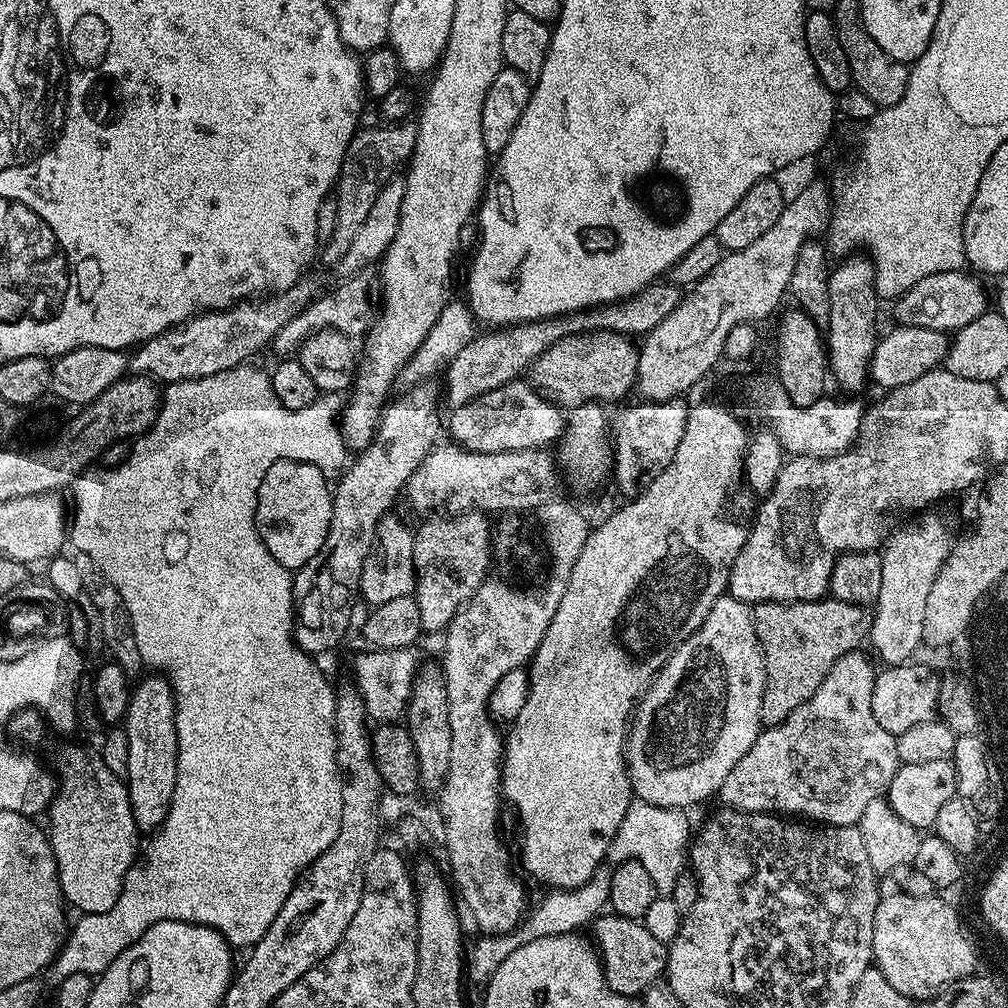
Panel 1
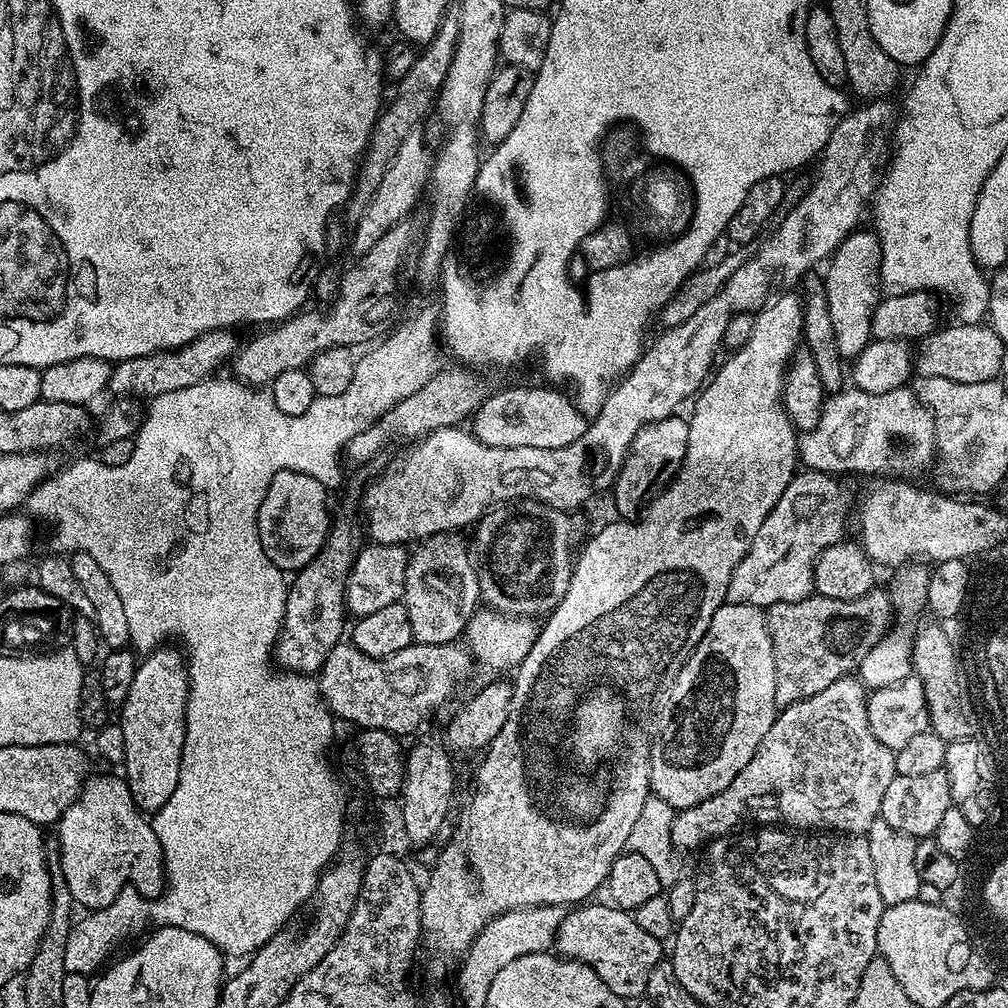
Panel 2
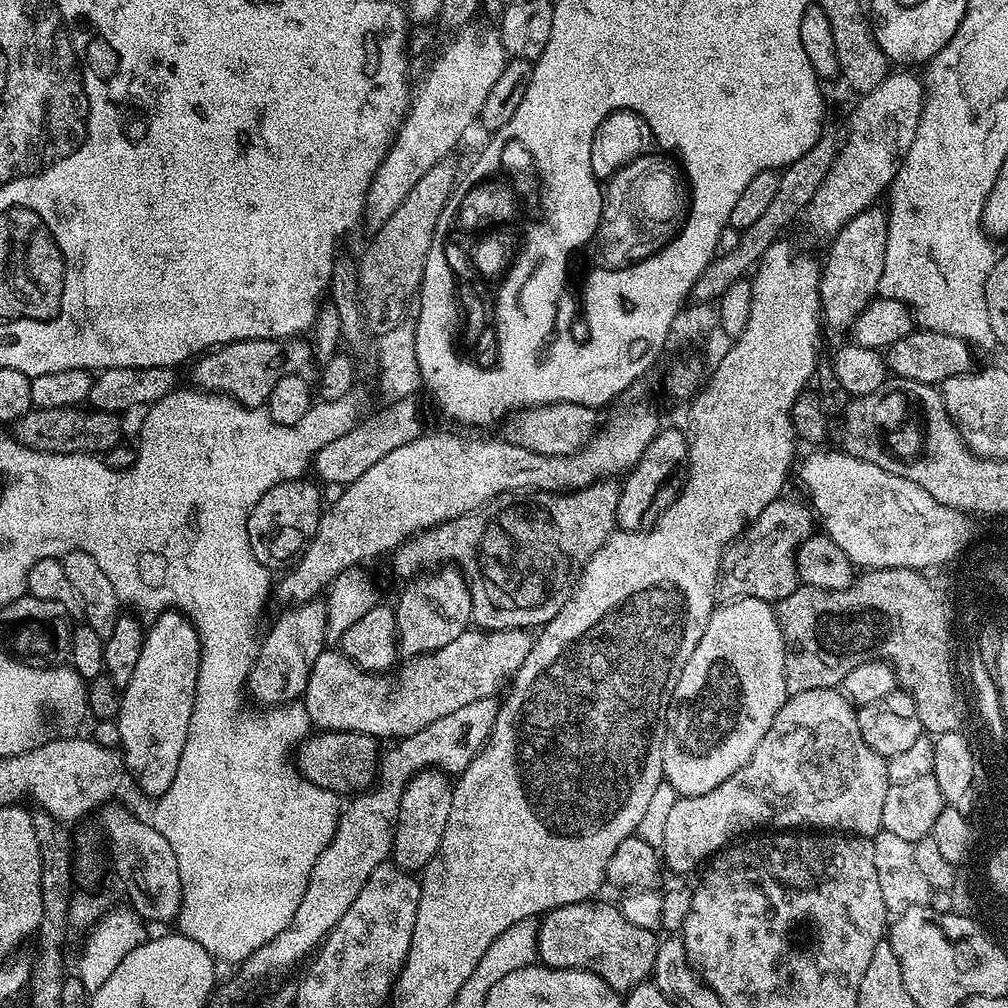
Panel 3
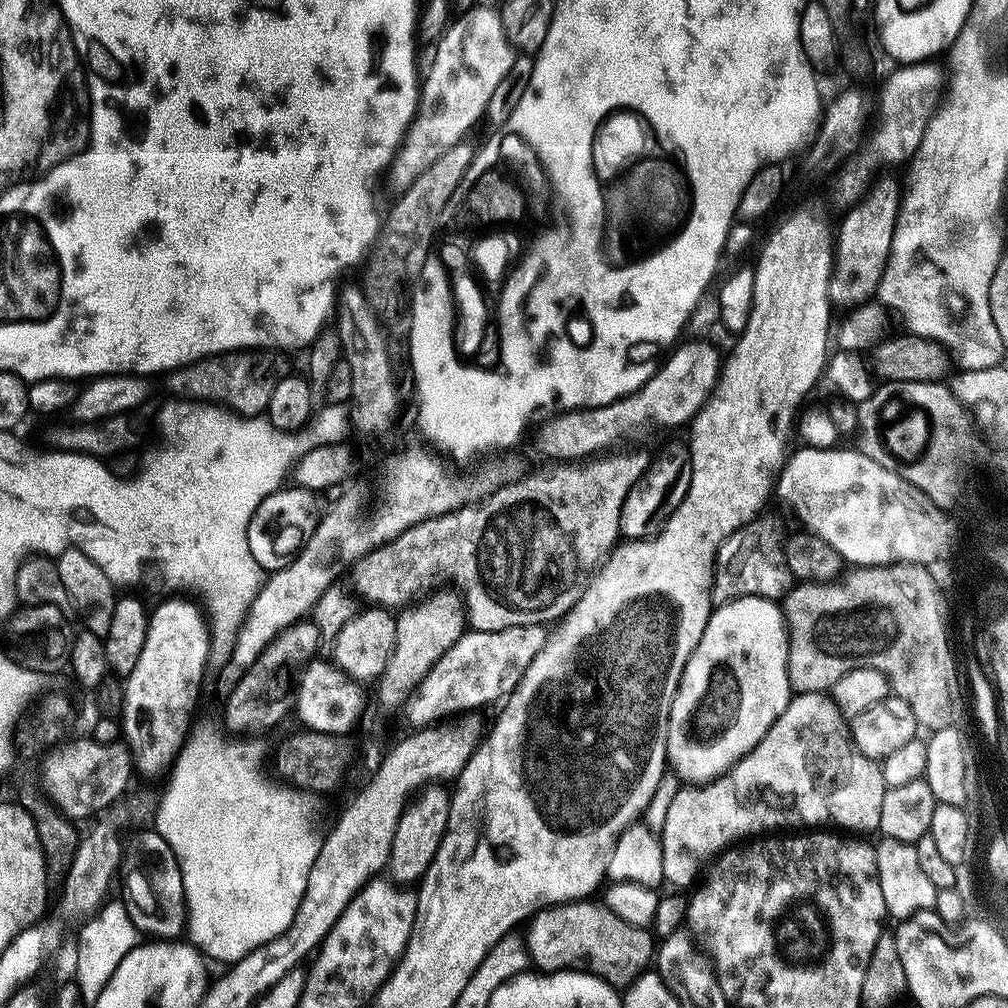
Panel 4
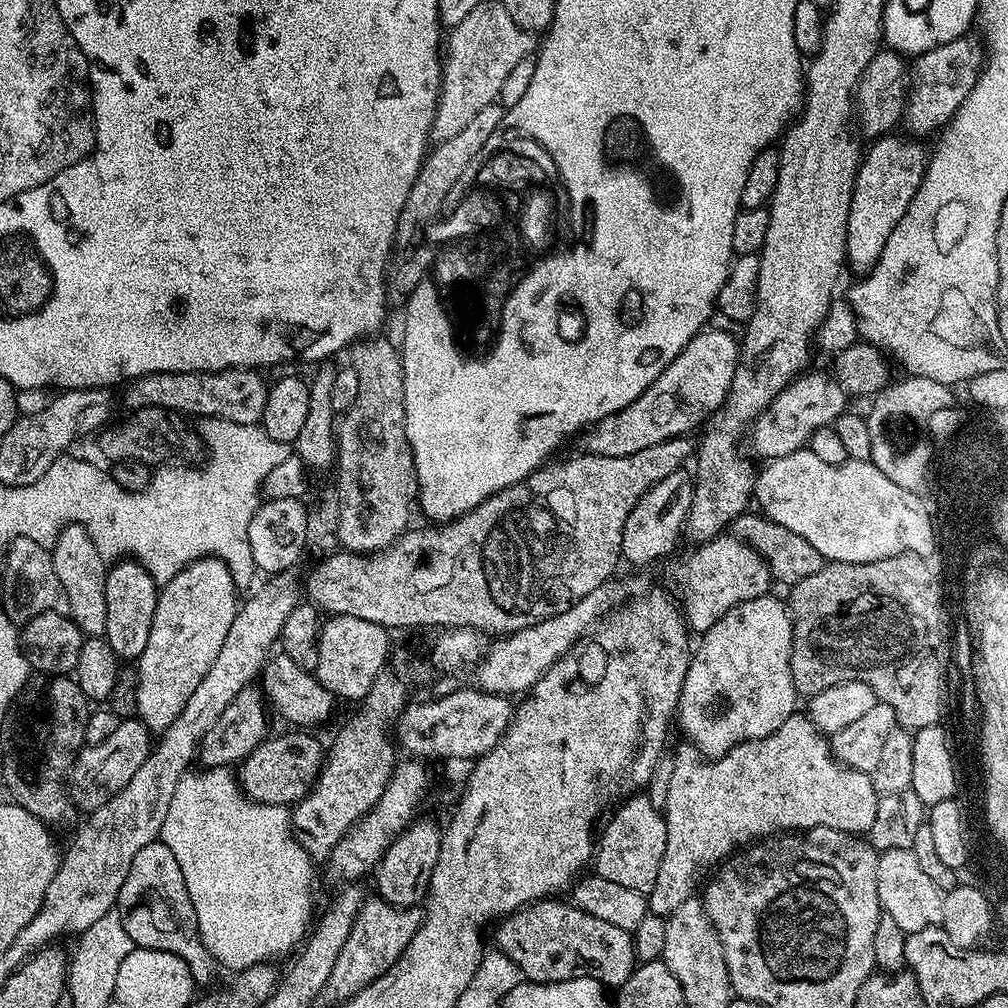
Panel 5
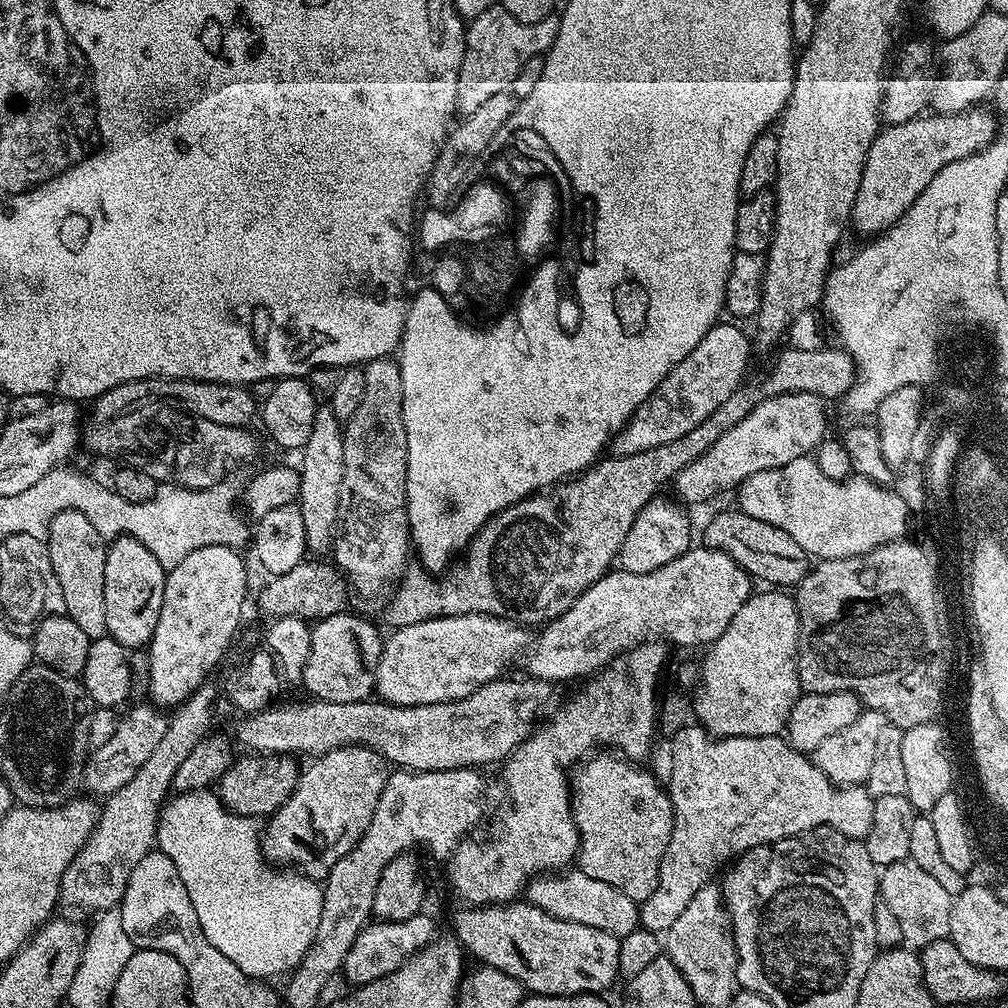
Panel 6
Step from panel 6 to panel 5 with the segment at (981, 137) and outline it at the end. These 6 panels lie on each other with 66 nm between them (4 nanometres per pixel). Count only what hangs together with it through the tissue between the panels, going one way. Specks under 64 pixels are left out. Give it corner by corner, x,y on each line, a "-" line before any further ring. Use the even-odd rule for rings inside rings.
896,135
873,139
863,153
860,169
856,171
844,251
847,267
860,272
856,274
872,271
890,234
894,234
894,226
902,222
902,214
906,214
914,194
918,194
918,186
924,181
924,172
928,168
929,149
924,149
919,139

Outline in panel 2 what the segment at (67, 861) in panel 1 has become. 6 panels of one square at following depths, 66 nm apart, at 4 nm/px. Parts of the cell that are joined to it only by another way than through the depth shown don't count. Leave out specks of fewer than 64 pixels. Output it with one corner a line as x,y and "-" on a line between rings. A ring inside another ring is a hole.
96,776
85,780
80,790
80,797
60,815
58,821
58,839
60,842
60,865
66,878
66,886
70,886
70,894
77,905
84,910
105,908
114,902
120,889
129,884
140,891
147,900
155,900
164,895
166,881
164,879
164,851
158,842
158,834
154,834
152,821
134,802
128,789
127,779
116,776

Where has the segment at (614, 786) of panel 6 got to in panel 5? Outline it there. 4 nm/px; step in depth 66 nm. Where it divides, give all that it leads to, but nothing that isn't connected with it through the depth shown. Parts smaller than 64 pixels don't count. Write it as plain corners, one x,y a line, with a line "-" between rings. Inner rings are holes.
633,794
611,816
612,821
605,826
601,836
599,833
594,848
595,875
606,878
606,882
618,882
618,886
626,886
626,890
638,890
647,894
656,885
658,866
662,866
662,854
666,854
666,822
663,811
653,805
647,795

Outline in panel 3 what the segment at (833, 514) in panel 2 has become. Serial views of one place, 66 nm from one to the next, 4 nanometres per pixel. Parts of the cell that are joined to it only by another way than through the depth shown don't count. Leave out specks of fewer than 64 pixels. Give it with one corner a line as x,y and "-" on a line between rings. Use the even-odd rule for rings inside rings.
778,498
758,514
758,518
750,526
753,540
735,556
735,551
724,554
722,580
728,584
728,596
739,598
753,596
759,600
775,602
786,598
798,586
796,575
796,552
800,543
813,535
812,518
814,512
807,503
800,500
784,500

